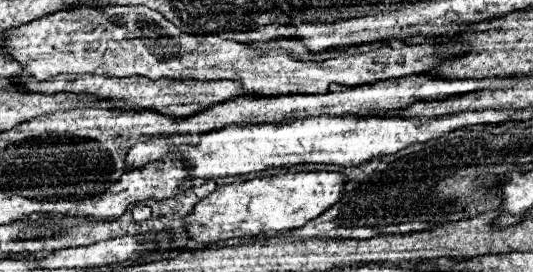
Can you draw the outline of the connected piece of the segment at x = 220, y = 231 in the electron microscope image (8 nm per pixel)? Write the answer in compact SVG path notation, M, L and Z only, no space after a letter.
M284 170L274 176L252 178L218 188L194 206L194 212L186 216L186 228L190 238L208 246L218 240L258 236L260 232L280 232L304 226L308 220L320 216L334 206L346 188L346 176L342 172L292 172Z

